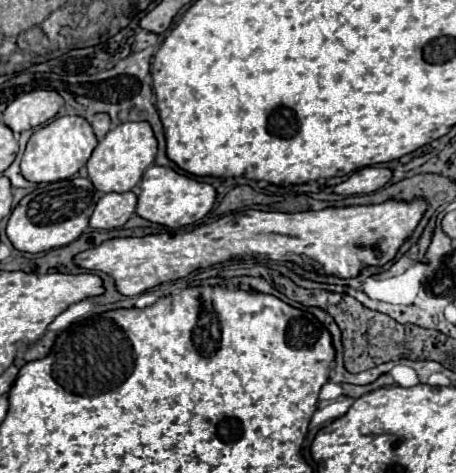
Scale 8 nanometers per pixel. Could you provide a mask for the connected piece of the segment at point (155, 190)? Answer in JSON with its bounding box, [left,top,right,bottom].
[136,165,216,229]

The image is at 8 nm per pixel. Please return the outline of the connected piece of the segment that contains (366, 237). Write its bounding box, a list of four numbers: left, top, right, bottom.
[74,199,426,297]

